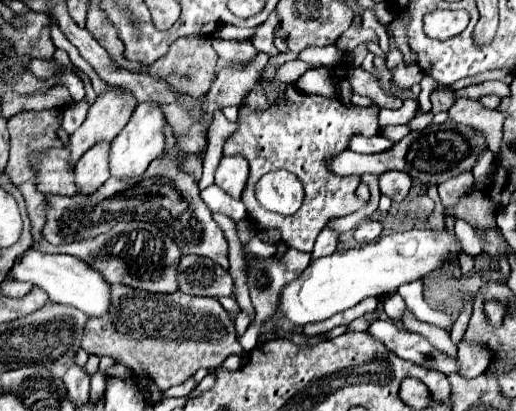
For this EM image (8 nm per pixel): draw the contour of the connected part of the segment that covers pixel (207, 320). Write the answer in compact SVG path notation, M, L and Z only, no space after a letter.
M113 285L109 313L105 317L93 317L87 321L83 347L87 345L121 347L121 363L135 373L145 373L151 377L159 389L185 383L199 367L219 367L229 355L245 357L245 349L237 341L233 321L219 301L185 295L181 291L171 295L147 293L127 285Z

